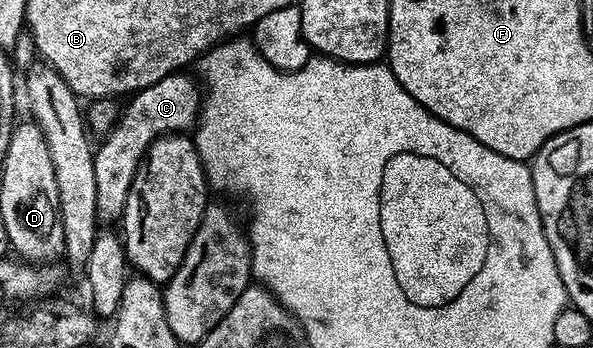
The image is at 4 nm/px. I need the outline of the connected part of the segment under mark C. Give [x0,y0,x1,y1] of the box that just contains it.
[94,71,202,223]

